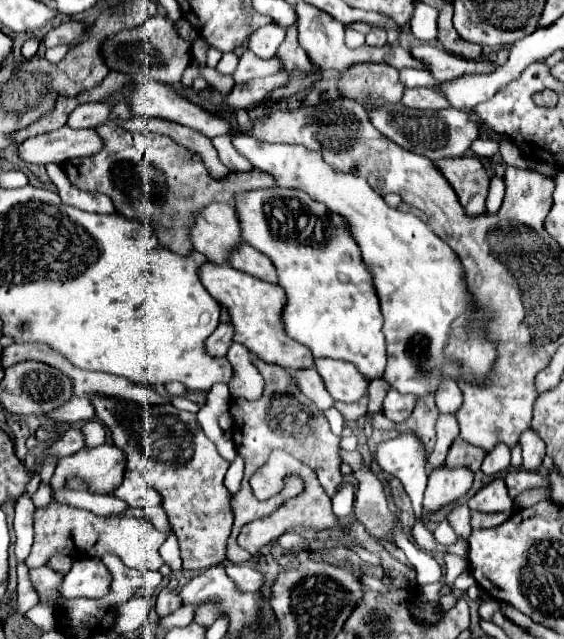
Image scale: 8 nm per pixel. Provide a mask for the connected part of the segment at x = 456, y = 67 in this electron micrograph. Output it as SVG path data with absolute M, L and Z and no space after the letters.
M433 43L417 45L411 49L411 53L415 59L428 65L428 71L439 82L455 79L464 74L485 73L491 71L493 67L491 61L465 61L463 57L447 53L445 49Z

